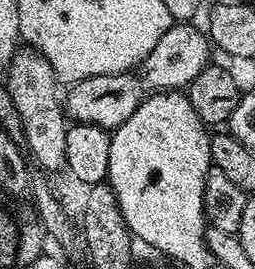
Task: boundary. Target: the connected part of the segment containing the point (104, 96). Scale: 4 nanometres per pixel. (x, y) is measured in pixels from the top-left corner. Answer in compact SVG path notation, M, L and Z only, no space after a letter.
M190 23L171 24L170 29L164 31L164 35L160 35L160 43L156 43L154 50L142 60L136 71L116 75L98 75L92 79L73 82L67 88L70 90L67 93L65 90L64 93L64 112L67 118L74 123L92 123L96 127L113 131L118 129L120 123L124 123L124 119L128 119L128 115L132 115L132 111L136 111L136 107L140 107L140 103L145 101L151 93L185 90L190 81L196 79L196 75L200 75L200 71L206 68L211 60L210 53L212 54L212 45L207 34L203 30L201 33L200 30L193 29L194 27Z

